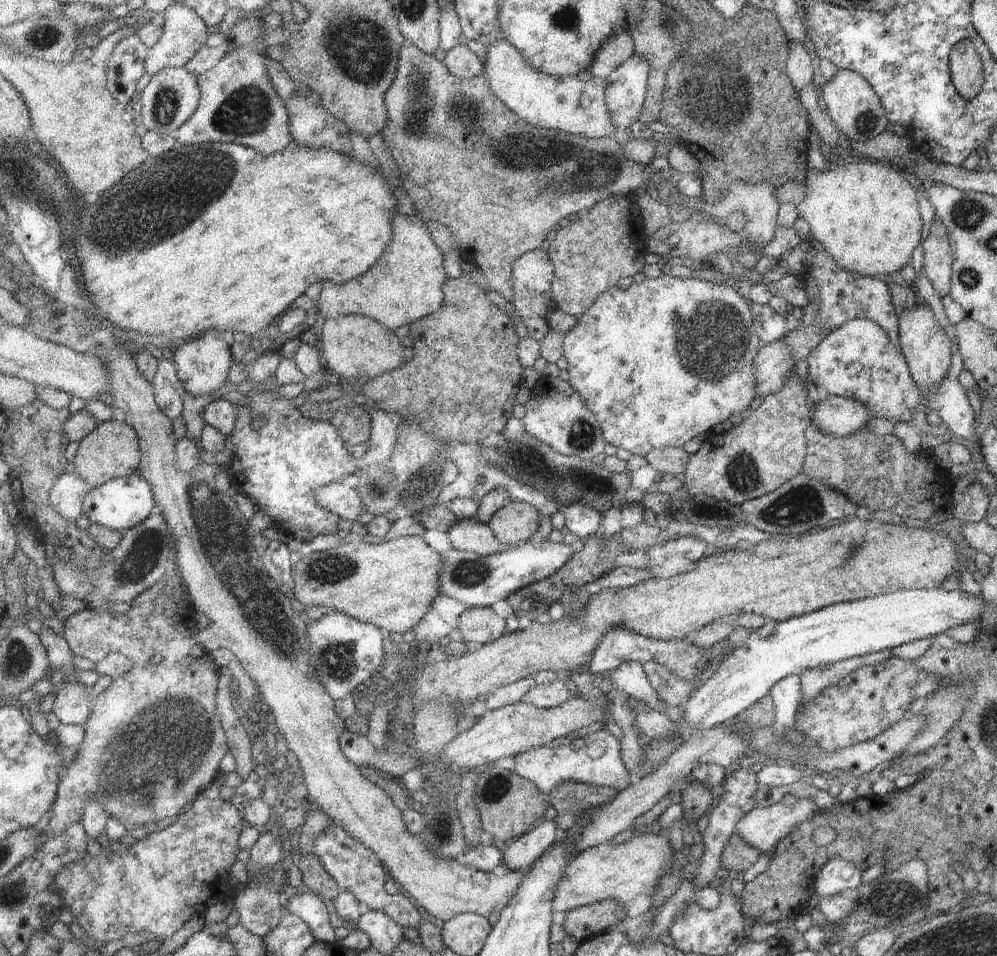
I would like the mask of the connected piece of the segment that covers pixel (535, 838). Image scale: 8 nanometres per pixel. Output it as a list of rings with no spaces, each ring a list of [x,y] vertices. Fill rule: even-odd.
[[[555,819],[543,820],[525,836],[519,837],[507,845],[503,851],[506,866],[502,867],[502,872],[530,870],[561,835],[562,831]]]

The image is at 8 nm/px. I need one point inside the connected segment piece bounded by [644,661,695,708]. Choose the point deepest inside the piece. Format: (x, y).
(674, 691)

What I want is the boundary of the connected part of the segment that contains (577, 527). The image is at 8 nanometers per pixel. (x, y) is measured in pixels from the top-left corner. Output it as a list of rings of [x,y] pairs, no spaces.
[[[573,502],[572,505],[561,506],[560,512],[564,515],[568,530],[579,536],[581,542],[602,531],[601,514],[598,510],[589,506],[589,503]]]

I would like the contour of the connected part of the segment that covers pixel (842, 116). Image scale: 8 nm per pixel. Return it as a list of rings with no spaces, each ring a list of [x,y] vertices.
[[[837,69],[831,79],[818,89],[818,98],[824,112],[850,141],[865,142],[889,125],[877,95],[871,90],[868,82],[851,69]]]

